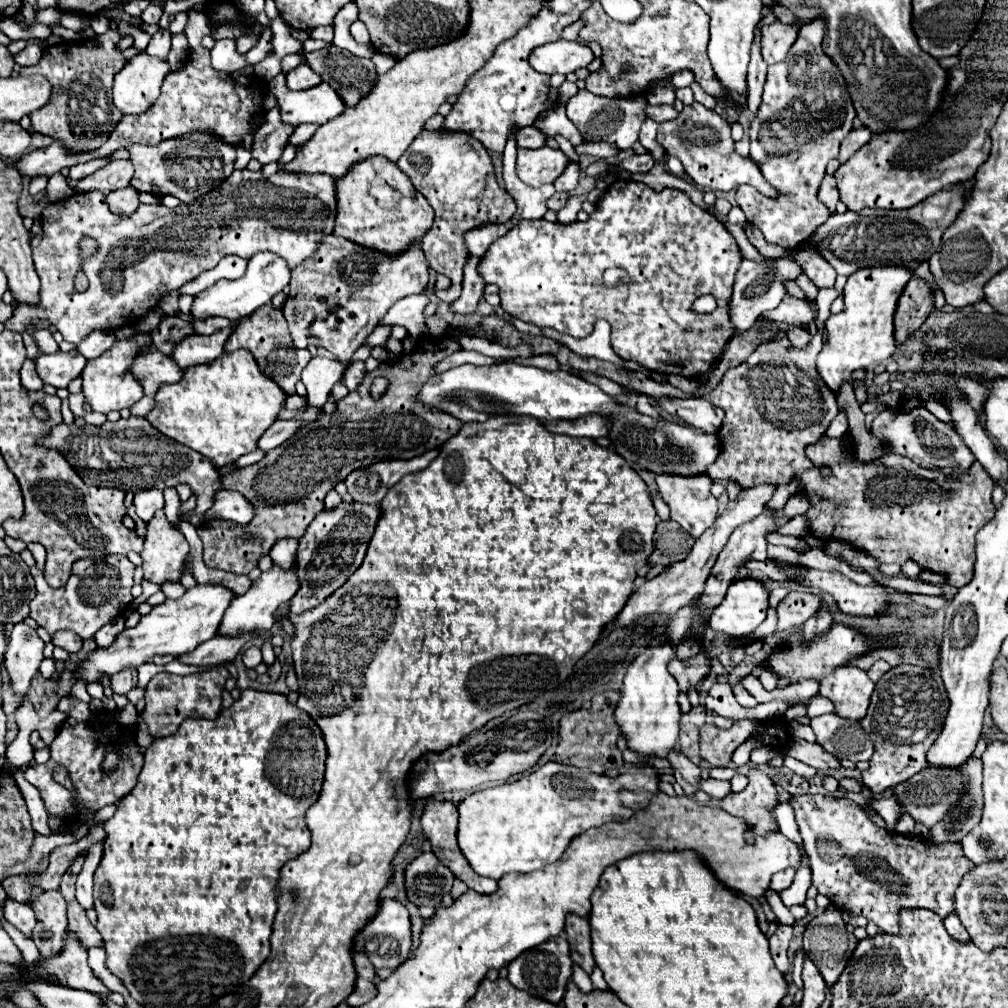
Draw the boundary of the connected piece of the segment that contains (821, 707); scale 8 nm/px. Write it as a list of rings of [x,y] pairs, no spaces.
[[[816,696],[816,698],[808,698],[808,700],[802,700],[802,704],[808,706],[808,716],[814,718],[814,716],[820,716],[820,714],[826,714],[826,712],[834,712],[834,706],[830,700],[826,700],[824,696]]]

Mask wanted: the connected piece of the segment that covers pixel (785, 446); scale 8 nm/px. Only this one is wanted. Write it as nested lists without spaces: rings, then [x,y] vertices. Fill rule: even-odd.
[[[820,332],[806,344],[806,348],[792,348],[790,342],[786,346],[788,338],[780,338],[776,342],[768,342],[756,348],[756,352],[740,366],[730,368],[722,382],[704,398],[710,400],[714,406],[722,408],[726,412],[722,428],[718,432],[718,440],[722,442],[720,450],[720,464],[712,464],[708,468],[708,474],[712,480],[730,480],[740,484],[742,488],[754,488],[760,484],[788,484],[792,476],[800,470],[812,468],[812,462],[806,456],[806,446],[814,444],[824,436],[826,428],[838,414],[836,396],[826,384],[820,380],[816,372],[814,358],[822,348],[822,338],[818,338]]]

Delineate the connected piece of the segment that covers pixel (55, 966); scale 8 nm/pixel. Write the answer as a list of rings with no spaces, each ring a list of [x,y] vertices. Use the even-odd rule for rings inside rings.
[[[68,932],[66,944],[64,944],[60,956],[40,960],[40,964],[36,964],[34,970],[24,970],[24,974],[30,974],[32,978],[50,980],[50,982],[66,986],[66,988],[109,994],[110,990],[92,974],[86,960],[88,960],[86,950],[76,940],[76,936],[72,932]]]

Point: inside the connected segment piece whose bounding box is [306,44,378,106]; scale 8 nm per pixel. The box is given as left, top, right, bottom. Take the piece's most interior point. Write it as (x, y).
(352, 77)

